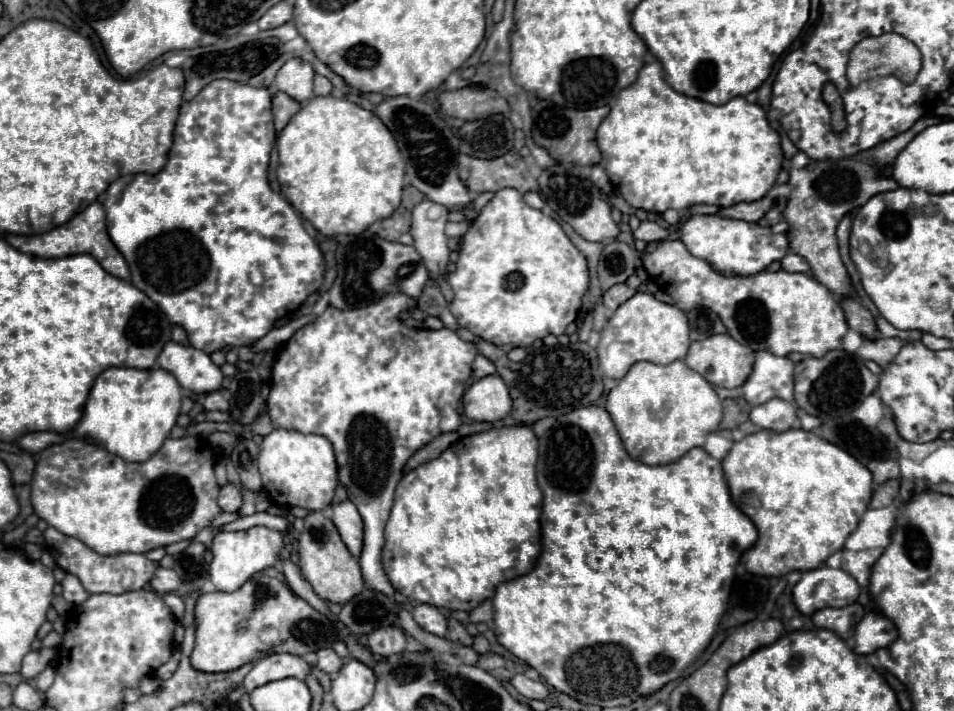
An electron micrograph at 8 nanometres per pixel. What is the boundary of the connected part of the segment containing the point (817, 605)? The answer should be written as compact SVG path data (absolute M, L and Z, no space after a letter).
M818 567L802 573L802 579L794 585L794 591L792 591L794 603L802 615L812 615L822 607L846 607L858 599L858 593L860 589L856 579L850 573L842 569L832 569L832 567Z

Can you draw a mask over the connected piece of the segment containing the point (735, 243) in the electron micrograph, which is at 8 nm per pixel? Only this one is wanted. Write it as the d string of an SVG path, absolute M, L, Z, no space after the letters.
M694 215L682 227L682 243L688 251L710 263L710 267L724 275L754 275L764 271L772 261L780 261L788 253L788 237L772 235L768 227L736 219L722 219L718 215Z

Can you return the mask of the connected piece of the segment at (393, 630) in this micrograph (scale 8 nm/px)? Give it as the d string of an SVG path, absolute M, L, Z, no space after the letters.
M380 627L370 633L368 647L376 657L402 653L406 649L406 633L400 627Z

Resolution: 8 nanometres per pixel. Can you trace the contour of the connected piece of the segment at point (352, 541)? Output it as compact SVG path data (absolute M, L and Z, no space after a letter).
M342 501L332 505L332 519L338 527L338 533L342 535L342 541L346 543L348 551L358 559L362 553L362 517L354 503Z

